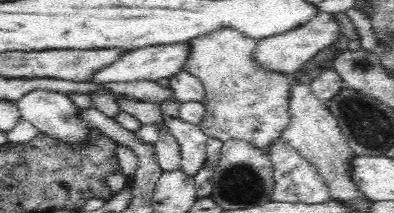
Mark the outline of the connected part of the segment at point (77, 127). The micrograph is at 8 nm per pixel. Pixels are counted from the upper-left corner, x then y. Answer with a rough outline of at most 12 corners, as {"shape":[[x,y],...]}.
{"shape":[[32,90],[21,118],[60,144],[84,148],[90,124],[67,94]]}

